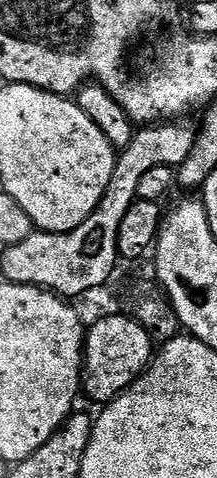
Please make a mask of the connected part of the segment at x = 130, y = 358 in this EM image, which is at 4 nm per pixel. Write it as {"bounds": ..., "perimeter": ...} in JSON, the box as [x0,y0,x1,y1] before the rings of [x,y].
{"bounds":[82,314,153,406],"perimeter":[[[118,314],[88,327],[83,349],[82,395],[84,392],[89,399],[96,400],[99,406],[110,404],[143,375],[153,359],[151,347],[153,341],[150,334],[127,316]]]}

